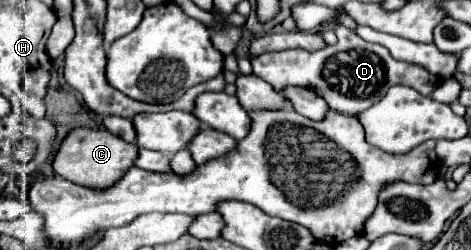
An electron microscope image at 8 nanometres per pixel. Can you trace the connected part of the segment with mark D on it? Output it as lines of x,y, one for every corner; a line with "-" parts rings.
343,25
333,27
337,35
335,45
325,45
319,51
305,51
305,49
289,49
289,51
277,51
277,53
265,53
251,59
253,73
267,83
273,85
273,89
281,91
287,85
299,85
317,91
333,111
345,113
345,115
359,115
361,111
369,109
373,103
381,101
383,95
393,85
407,85
419,91
421,95
431,95
435,87
441,83
437,75
431,75
419,65
397,61
391,57
391,53
375,43
367,43
359,39
351,29

